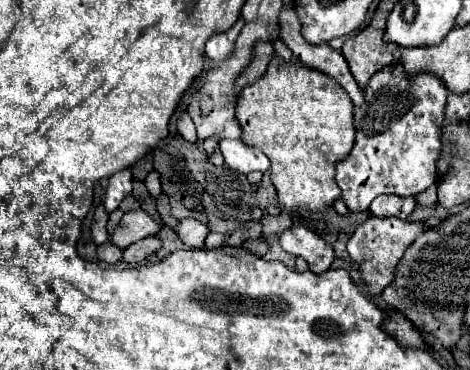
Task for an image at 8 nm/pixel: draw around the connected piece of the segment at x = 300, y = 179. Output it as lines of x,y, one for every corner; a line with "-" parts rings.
272,56
272,62
262,80
248,84
242,90
236,108
238,122
242,126
242,142
262,150
272,166
272,184
278,192
278,204
282,208
294,210
304,208
312,212
324,212
334,206
334,200
340,198
340,188
334,180
334,168
338,160
344,160
348,152
354,148
356,128
354,128
354,106
340,84
330,80
330,76
314,72
312,68
302,66
300,60
292,58
292,62
284,64
282,60

